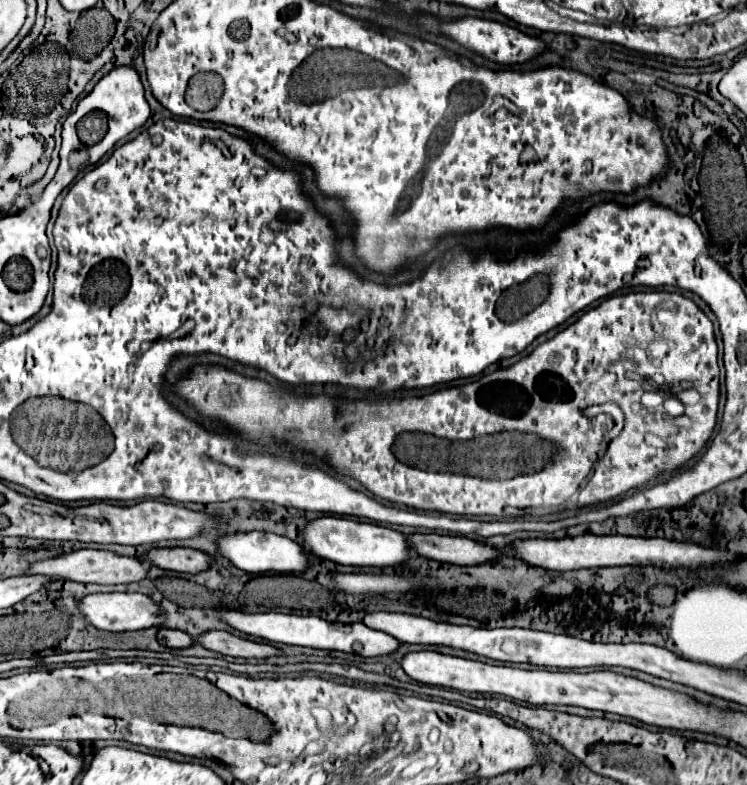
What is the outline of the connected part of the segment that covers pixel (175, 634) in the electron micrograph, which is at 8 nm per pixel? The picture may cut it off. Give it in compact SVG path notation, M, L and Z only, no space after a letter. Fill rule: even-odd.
M162 627L158 631L158 643L164 647L172 647L172 649L184 649L184 647L192 645L192 637L188 637L188 633L184 633L184 631Z

